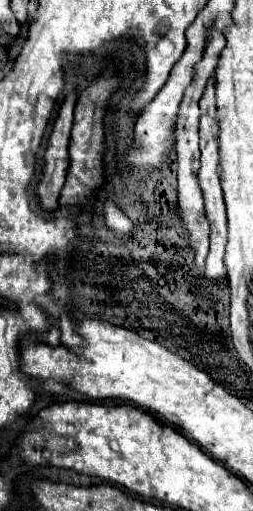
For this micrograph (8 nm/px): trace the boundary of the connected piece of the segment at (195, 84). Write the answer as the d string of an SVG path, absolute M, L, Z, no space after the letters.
M210 31L208 35L208 43L204 49L204 57L202 63L196 65L196 77L192 81L192 85L186 89L182 105L180 105L180 113L178 113L178 127L176 127L176 153L178 153L178 209L180 209L180 217L182 217L182 225L188 233L188 245L194 253L194 263L200 271L200 277L204 277L204 263L206 263L206 255L208 255L208 237L210 237L210 221L206 219L206 209L204 209L204 195L198 183L198 169L200 169L200 149L198 149L198 119L200 119L200 109L198 109L198 101L202 97L202 91L208 83L208 79L214 75L220 51L226 47L226 39L222 33L218 31Z

